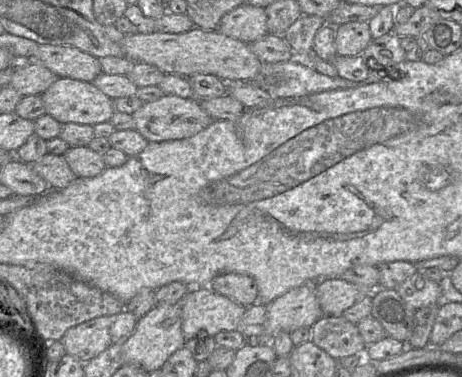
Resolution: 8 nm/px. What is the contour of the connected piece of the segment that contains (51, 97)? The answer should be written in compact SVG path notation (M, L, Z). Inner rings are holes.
M58 78L42 94L46 114L62 124L95 125L110 121L115 110L113 99L92 82Z

